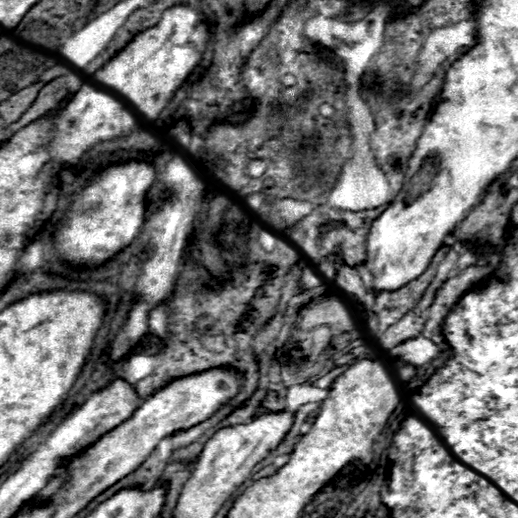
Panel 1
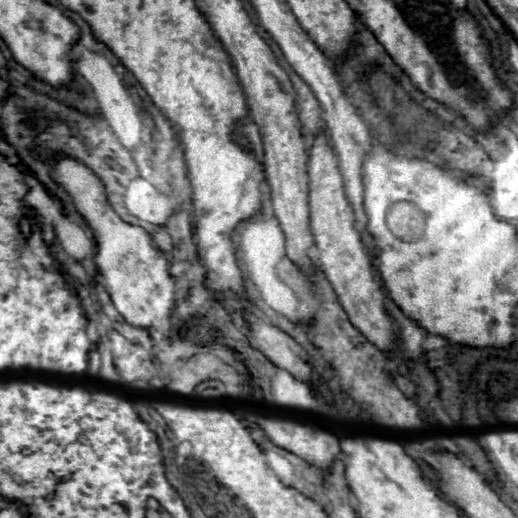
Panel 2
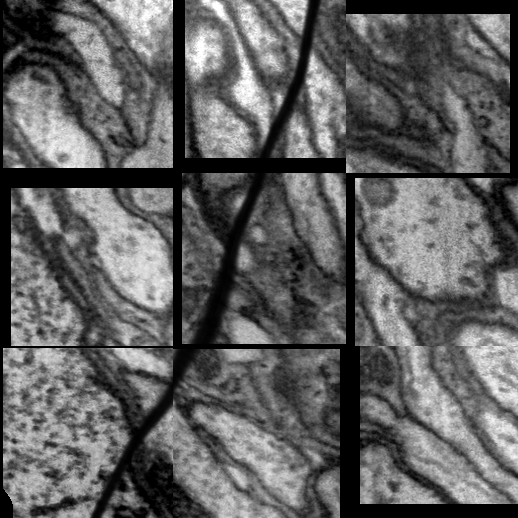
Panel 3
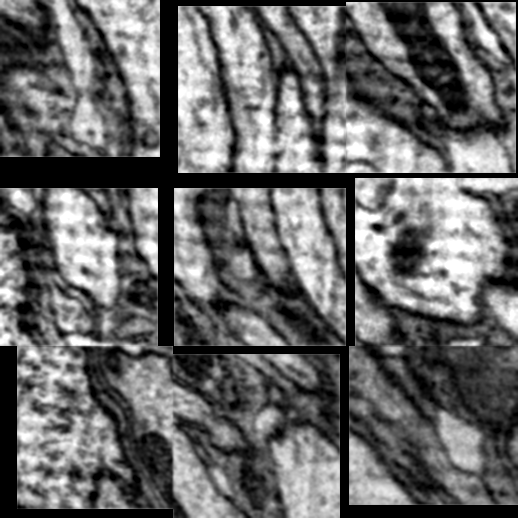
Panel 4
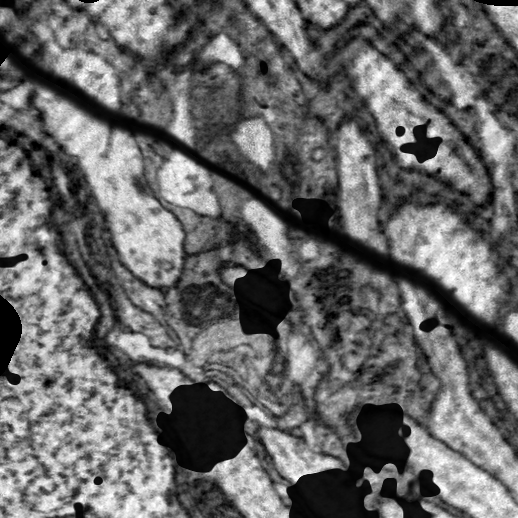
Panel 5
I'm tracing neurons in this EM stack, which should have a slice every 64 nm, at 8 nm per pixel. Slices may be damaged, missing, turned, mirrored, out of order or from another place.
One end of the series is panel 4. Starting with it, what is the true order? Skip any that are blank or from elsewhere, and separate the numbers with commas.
4, 2, 3, 5, 1

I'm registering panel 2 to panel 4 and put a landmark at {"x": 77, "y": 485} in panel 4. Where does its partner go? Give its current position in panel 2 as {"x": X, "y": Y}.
{"x": 122, "y": 514}

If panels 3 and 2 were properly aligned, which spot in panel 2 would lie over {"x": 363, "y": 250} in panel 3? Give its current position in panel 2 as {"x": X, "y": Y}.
{"x": 388, "y": 281}

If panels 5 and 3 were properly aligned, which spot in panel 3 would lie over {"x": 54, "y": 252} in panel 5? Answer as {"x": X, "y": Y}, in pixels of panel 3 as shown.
{"x": 30, "y": 269}

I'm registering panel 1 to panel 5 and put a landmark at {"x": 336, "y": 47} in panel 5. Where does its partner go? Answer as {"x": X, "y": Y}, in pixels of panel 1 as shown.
{"x": 204, "y": 27}

